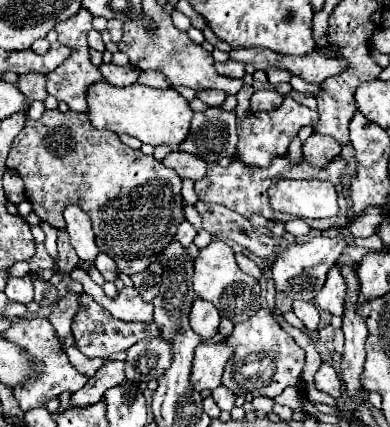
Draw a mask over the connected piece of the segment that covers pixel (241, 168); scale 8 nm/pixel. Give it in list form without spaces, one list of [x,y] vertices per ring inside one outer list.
[[[282,156],[282,158],[276,158],[272,160],[272,164],[268,168],[252,168],[252,166],[246,166],[238,160],[232,160],[230,166],[222,168],[222,166],[212,166],[208,168],[206,176],[202,180],[198,180],[194,184],[194,190],[198,194],[198,198],[202,202],[216,202],[216,204],[224,204],[226,208],[250,218],[252,214],[260,214],[268,220],[278,220],[278,222],[288,222],[292,220],[292,216],[278,216],[276,210],[272,210],[270,202],[268,202],[268,188],[278,182],[278,180],[284,180],[284,178],[292,178],[292,180],[330,180],[338,194],[342,194],[342,174],[346,170],[346,160],[342,158],[336,158],[328,168],[314,168],[312,164],[308,164],[306,160],[302,160],[300,164],[292,162],[290,158]]]

